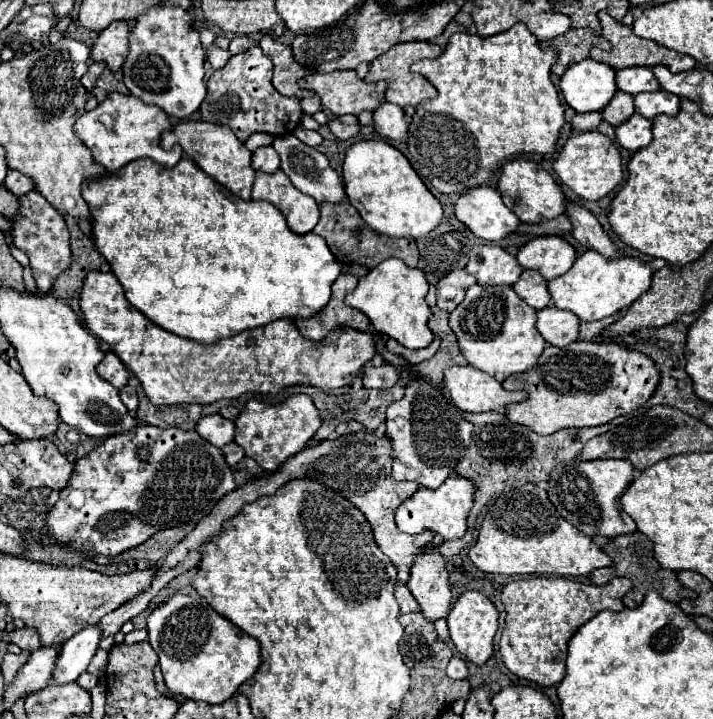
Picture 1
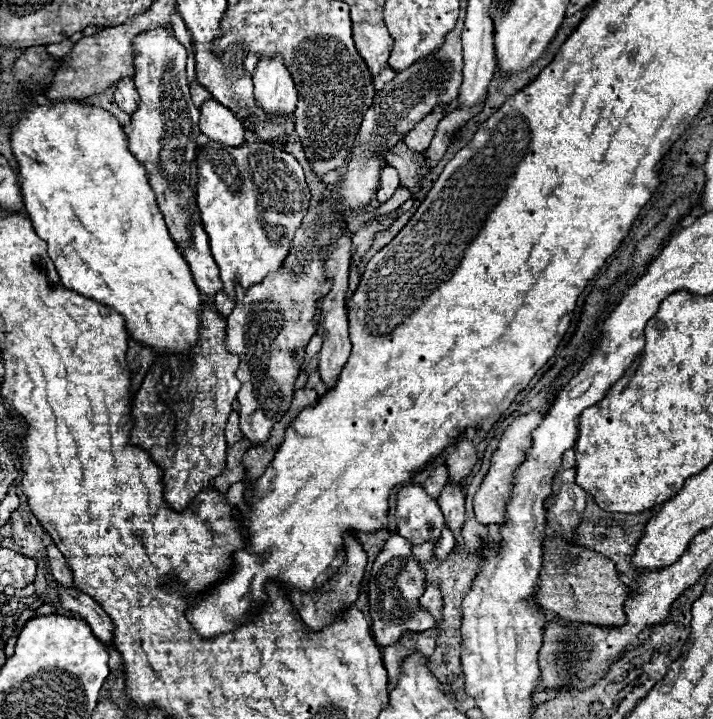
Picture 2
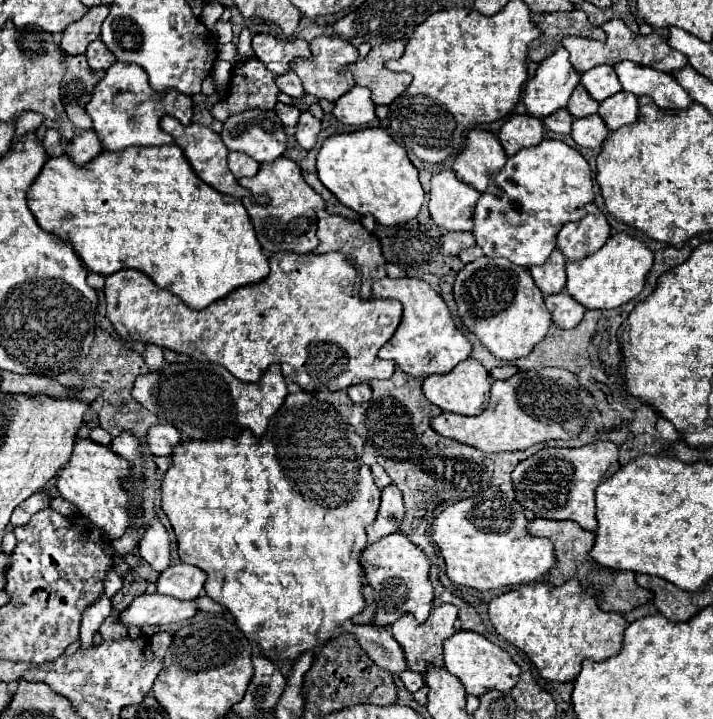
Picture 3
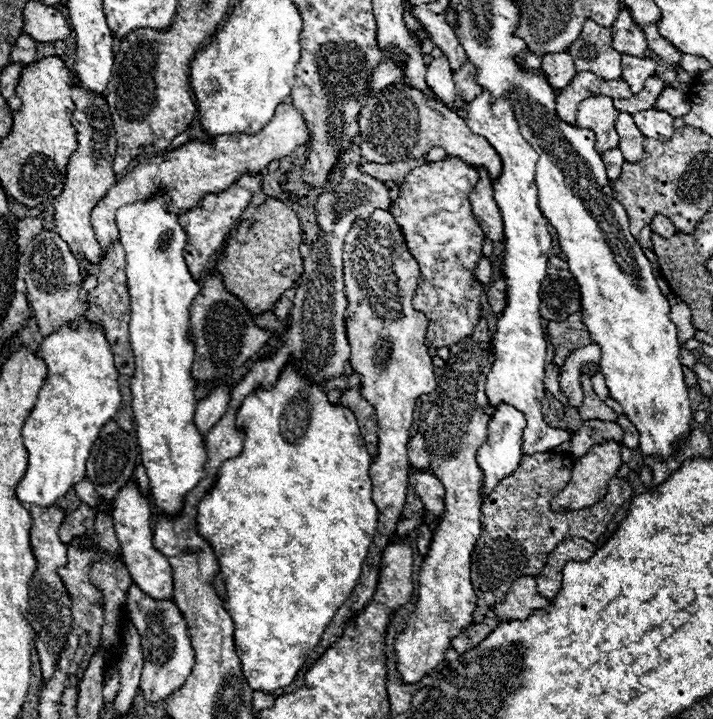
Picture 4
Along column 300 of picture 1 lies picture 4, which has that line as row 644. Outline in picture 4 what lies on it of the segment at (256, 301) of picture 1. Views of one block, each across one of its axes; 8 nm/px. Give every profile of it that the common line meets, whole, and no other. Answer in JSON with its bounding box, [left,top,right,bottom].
[198,364,378,692]

